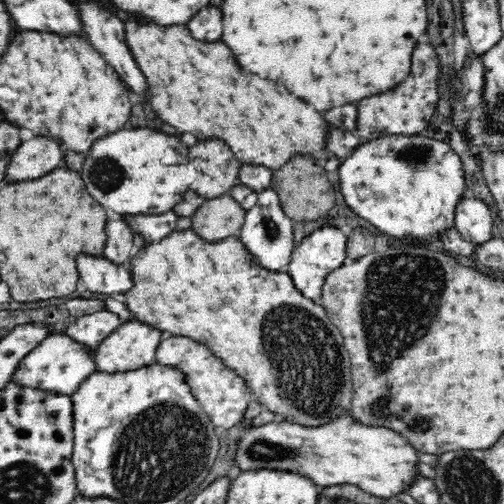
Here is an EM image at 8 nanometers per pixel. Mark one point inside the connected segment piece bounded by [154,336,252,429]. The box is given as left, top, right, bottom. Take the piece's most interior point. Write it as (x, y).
(221, 393)

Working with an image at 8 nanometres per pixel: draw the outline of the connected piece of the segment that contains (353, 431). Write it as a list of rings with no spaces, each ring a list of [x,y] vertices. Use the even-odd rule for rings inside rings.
[[[350,416],[340,418],[322,428],[304,428],[300,424],[266,424],[252,432],[243,432],[239,441],[236,461],[241,470],[250,468],[267,468],[270,470],[288,471],[302,475],[318,488],[332,485],[353,484],[364,492],[376,498],[392,498],[402,492],[410,494],[412,487],[416,486],[425,477],[420,474],[420,450],[412,446],[404,436],[392,432],[388,428],[368,428],[360,424],[352,424]]]

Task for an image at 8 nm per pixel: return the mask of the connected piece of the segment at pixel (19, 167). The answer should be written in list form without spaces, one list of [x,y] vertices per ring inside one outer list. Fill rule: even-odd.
[[[34,137],[14,152],[4,184],[18,184],[51,174],[61,162],[60,145],[51,138]]]

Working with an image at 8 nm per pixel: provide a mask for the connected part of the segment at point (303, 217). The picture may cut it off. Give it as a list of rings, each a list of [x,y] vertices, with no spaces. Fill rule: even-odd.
[[[306,155],[296,156],[290,164],[273,172],[271,188],[280,196],[283,211],[294,223],[311,223],[320,220],[320,216],[327,216],[336,203],[334,186],[328,181],[323,164],[307,158]]]

